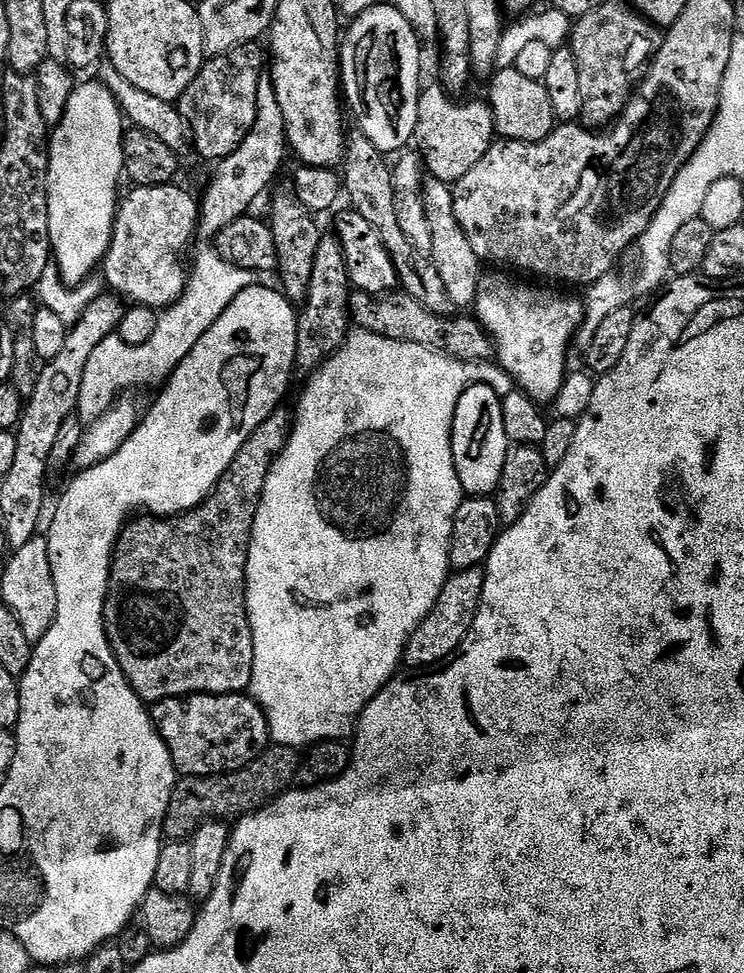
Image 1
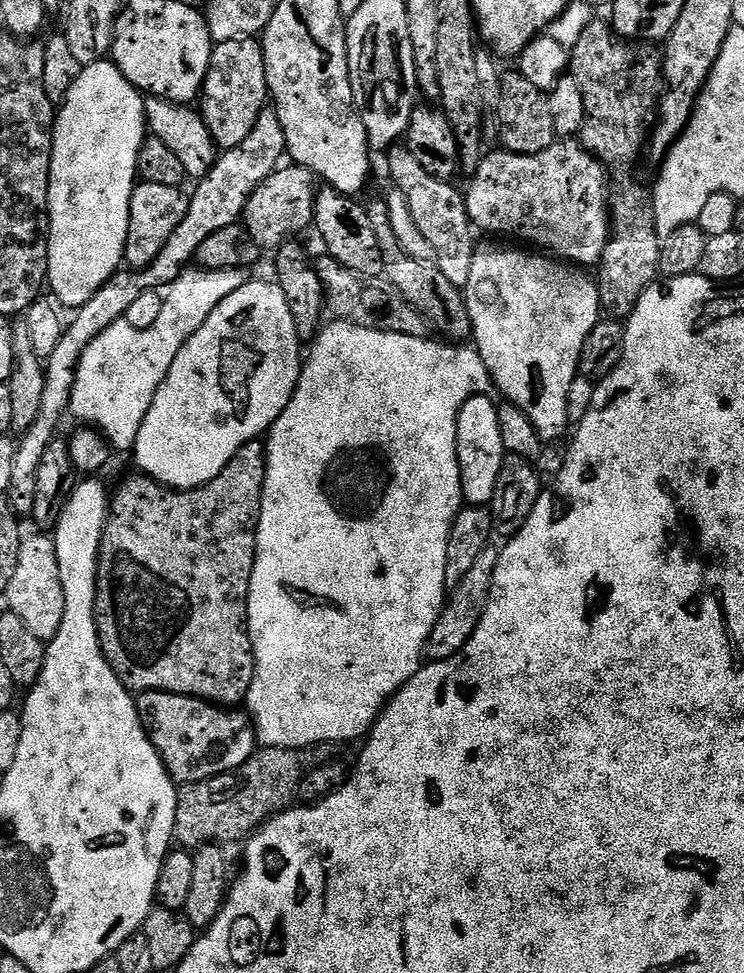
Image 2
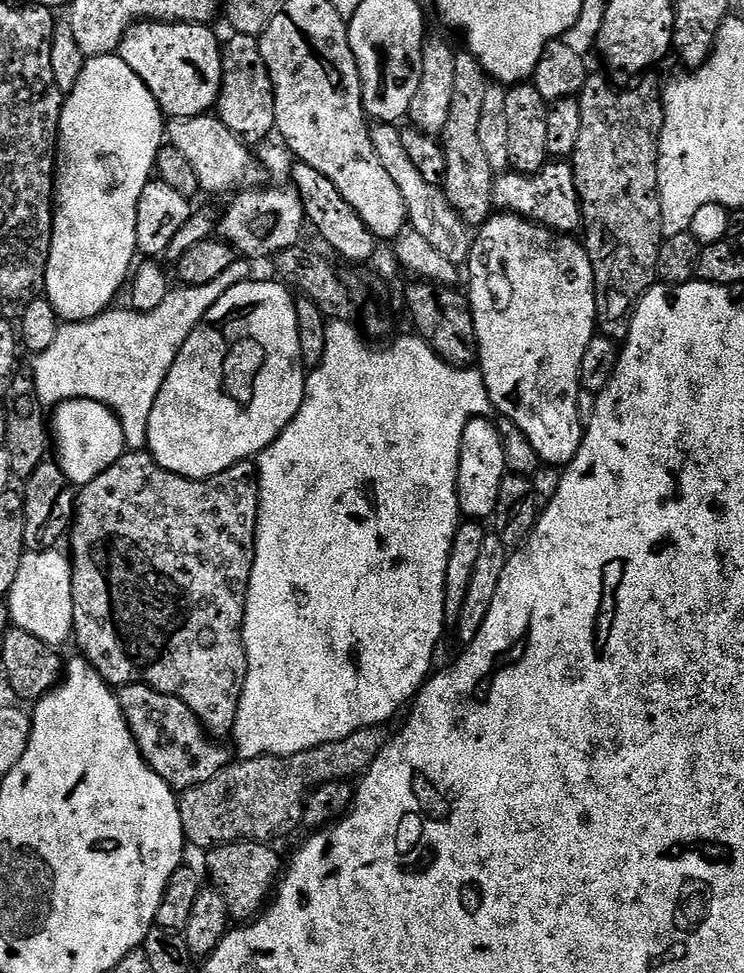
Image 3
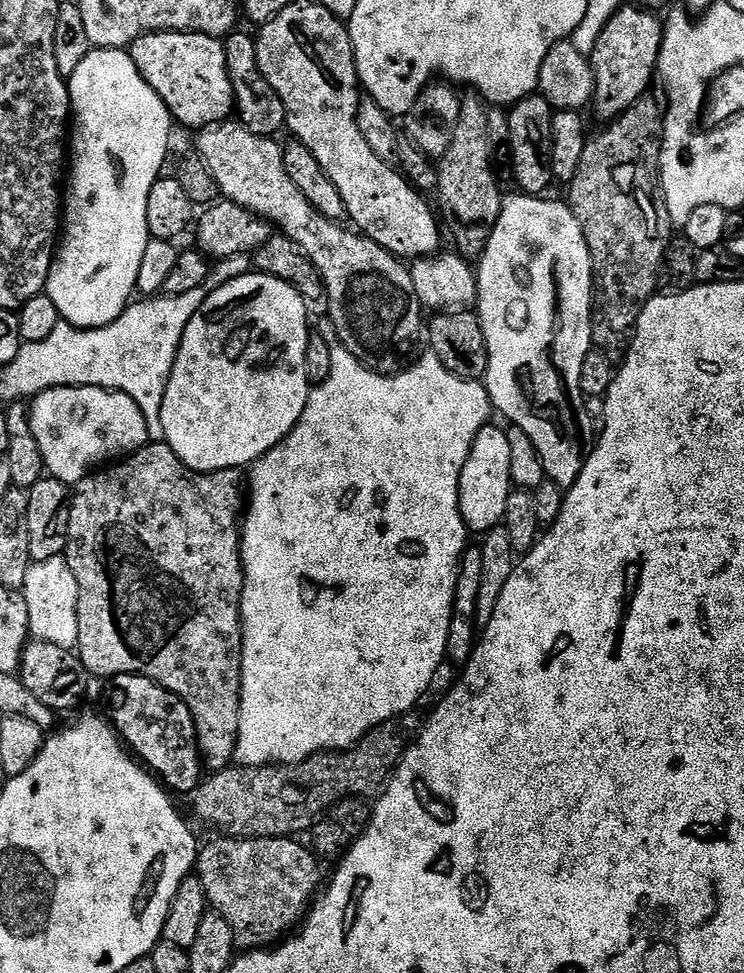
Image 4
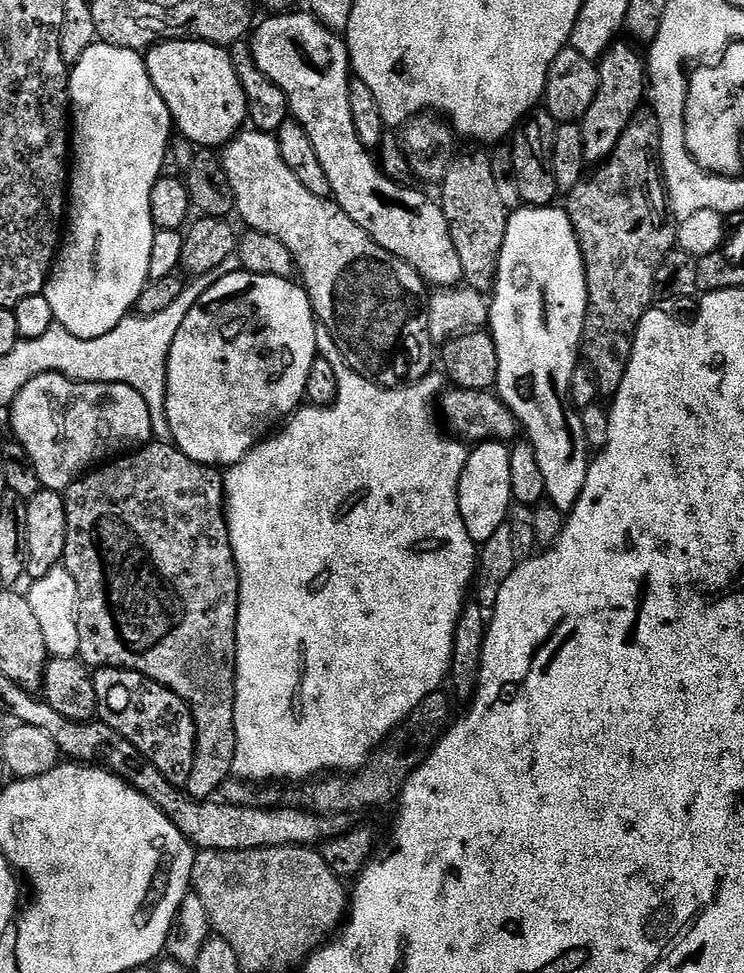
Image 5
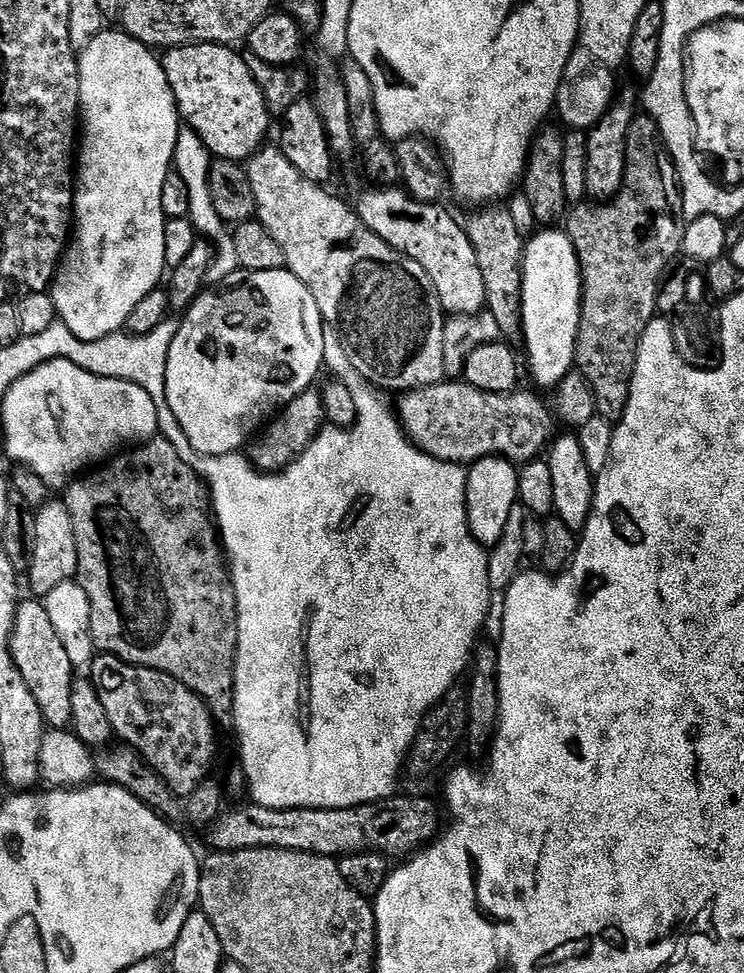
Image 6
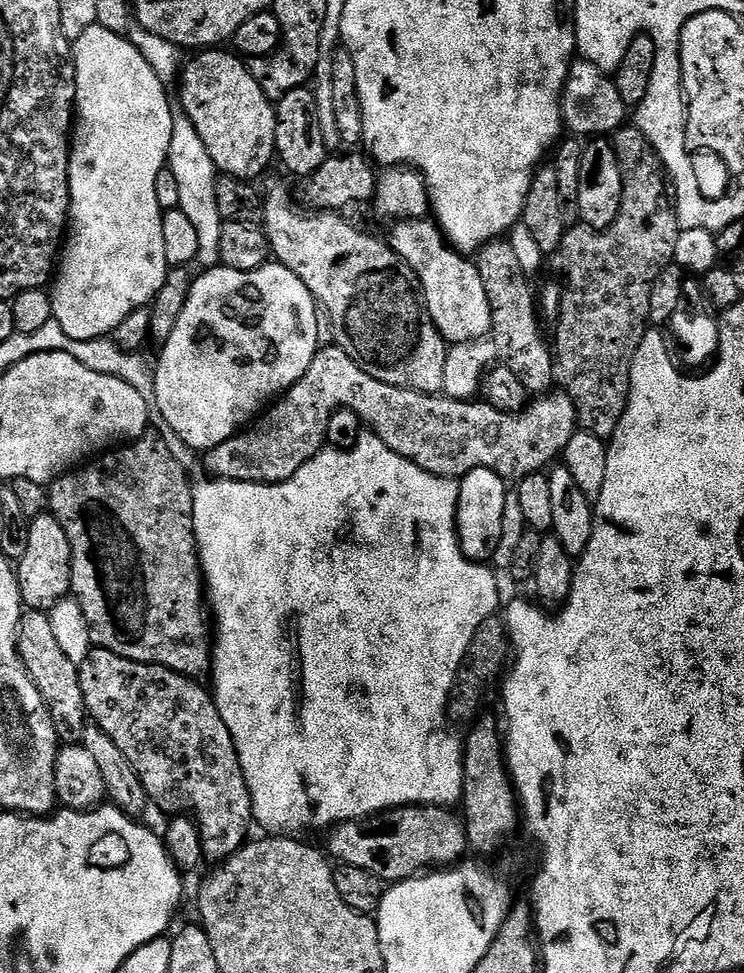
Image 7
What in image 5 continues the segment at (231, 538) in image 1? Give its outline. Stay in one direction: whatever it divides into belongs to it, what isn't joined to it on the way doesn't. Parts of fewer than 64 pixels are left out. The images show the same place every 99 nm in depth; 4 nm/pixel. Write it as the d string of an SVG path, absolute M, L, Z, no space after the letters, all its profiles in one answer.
M153 442L135 449L111 462L84 473L80 479L63 493L66 510L66 550L63 567L74 578L78 586L80 613L78 614L79 659L89 669L125 668L131 672L141 672L146 678L166 686L178 698L188 703L193 718L196 719L196 749L188 766L186 791L195 800L211 801L219 793L220 787L233 775L236 731L234 730L234 702L236 701L236 627L240 609L240 575L236 569L234 550L228 533L228 517L224 498L224 472L211 464L199 464L182 454L175 443Z

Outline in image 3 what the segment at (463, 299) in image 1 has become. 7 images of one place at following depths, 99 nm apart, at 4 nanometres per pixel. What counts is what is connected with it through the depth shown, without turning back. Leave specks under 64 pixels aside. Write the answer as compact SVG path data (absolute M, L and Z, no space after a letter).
M373 123L370 127L370 142L374 142L374 154L378 154L378 162L382 162L382 167L397 184L402 198L406 198L411 231L422 234L422 238L426 238L426 242L430 242L434 250L450 258L450 262L457 266L467 265L474 239L473 233L446 198L443 187L426 182L426 178L422 178L422 173L414 167L414 162L410 162L402 142L401 129L396 124Z

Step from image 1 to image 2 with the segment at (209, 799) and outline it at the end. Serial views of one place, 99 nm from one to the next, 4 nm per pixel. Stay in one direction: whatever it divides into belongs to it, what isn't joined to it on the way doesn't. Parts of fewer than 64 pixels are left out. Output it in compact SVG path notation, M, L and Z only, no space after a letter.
M261 747L238 770L203 780L197 784L185 784L177 791L178 810L174 822L174 840L181 849L195 850L203 844L239 845L247 841L268 820L272 820L279 812L293 807L296 791L301 791L305 776L316 767L317 749L311 748L265 748Z

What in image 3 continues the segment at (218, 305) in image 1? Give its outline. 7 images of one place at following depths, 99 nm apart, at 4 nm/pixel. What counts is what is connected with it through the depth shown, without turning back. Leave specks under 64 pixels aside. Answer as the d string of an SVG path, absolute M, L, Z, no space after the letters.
M238 258L232 266L212 282L200 287L180 286L171 289L165 301L156 310L149 312L114 312L107 310L96 319L65 323L58 330L58 338L54 338L50 350L35 353L30 369L30 375L38 398L45 406L55 406L63 400L94 400L102 402L111 408L123 422L128 448L140 450L148 442L148 424L154 410L154 402L158 398L158 390L162 390L162 382L166 382L166 374L170 374L170 366L174 366L174 358L178 358L178 350L190 338L190 334L200 324L202 317L209 312L214 302L232 289L234 285L241 284L253 277L253 263Z

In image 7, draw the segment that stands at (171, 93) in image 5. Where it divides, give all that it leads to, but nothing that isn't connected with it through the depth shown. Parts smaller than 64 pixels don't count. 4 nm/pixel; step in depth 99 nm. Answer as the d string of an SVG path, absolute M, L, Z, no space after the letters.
M204 50L192 61L183 65L178 77L180 84L180 102L182 110L198 130L202 142L206 142L206 150L210 150L210 158L214 158L214 166L221 173L233 180L259 181L259 176L271 166L276 154L276 110L273 101L269 100L262 86L248 72L247 63L232 50Z

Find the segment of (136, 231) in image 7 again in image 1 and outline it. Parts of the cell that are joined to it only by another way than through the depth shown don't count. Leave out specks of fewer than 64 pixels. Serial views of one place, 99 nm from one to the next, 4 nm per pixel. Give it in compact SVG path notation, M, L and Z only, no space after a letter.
M99 82L77 83L74 94L70 94L66 114L62 114L62 122L51 129L48 146L48 229L55 266L69 285L78 285L95 273L108 252L118 207L116 191L124 176L125 131L124 113L114 94Z

